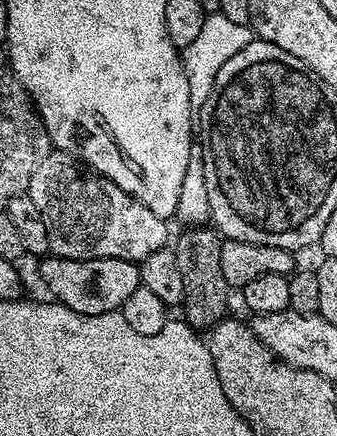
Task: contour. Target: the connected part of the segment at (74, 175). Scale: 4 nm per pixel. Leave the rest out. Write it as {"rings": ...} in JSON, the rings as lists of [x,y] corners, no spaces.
{"rings":[[[55,150],[52,153],[52,156],[44,155],[33,170],[33,178],[29,182],[26,195],[31,196],[33,206],[41,210],[41,218],[47,227],[47,247],[54,255],[78,260],[121,258],[138,262],[153,254],[153,250],[161,250],[168,243],[168,221],[164,217],[153,214],[149,206],[135,200],[125,190],[118,188],[112,180],[106,180],[98,174],[88,174],[66,152]]]}

